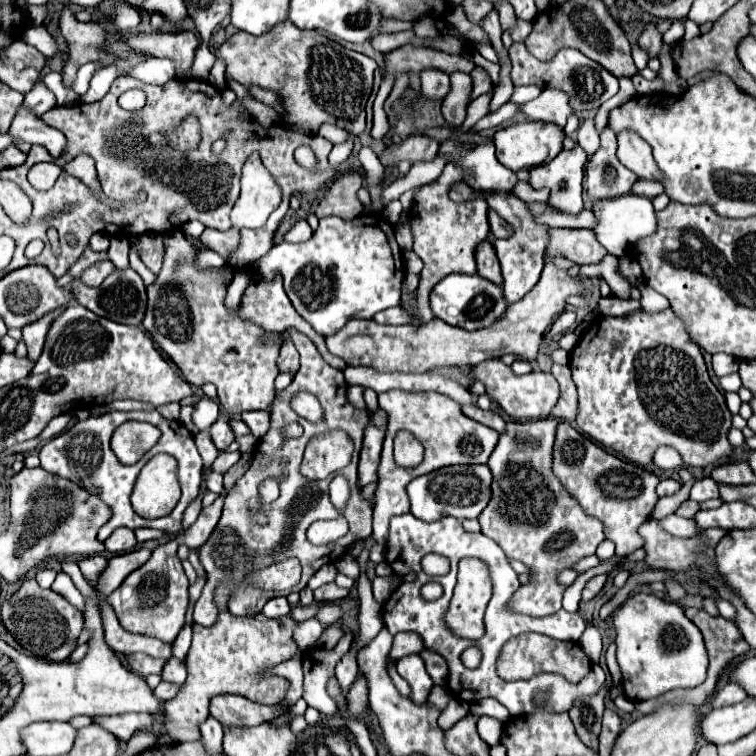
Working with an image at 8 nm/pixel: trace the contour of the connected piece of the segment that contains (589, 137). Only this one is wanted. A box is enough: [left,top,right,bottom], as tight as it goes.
[578,118,598,154]

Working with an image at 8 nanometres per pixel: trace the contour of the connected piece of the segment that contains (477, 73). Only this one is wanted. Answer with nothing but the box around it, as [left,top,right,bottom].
[470,68,492,100]

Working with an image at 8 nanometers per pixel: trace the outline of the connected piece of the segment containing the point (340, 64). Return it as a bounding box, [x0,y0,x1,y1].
[216,20,378,134]

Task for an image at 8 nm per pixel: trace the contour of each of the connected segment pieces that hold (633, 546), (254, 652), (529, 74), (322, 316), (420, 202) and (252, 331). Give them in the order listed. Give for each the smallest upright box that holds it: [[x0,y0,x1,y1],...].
[[554,420,660,558],[164,610,300,742],[508,42,618,114],[252,214,404,336],[410,162,490,324],[142,230,282,414]]

